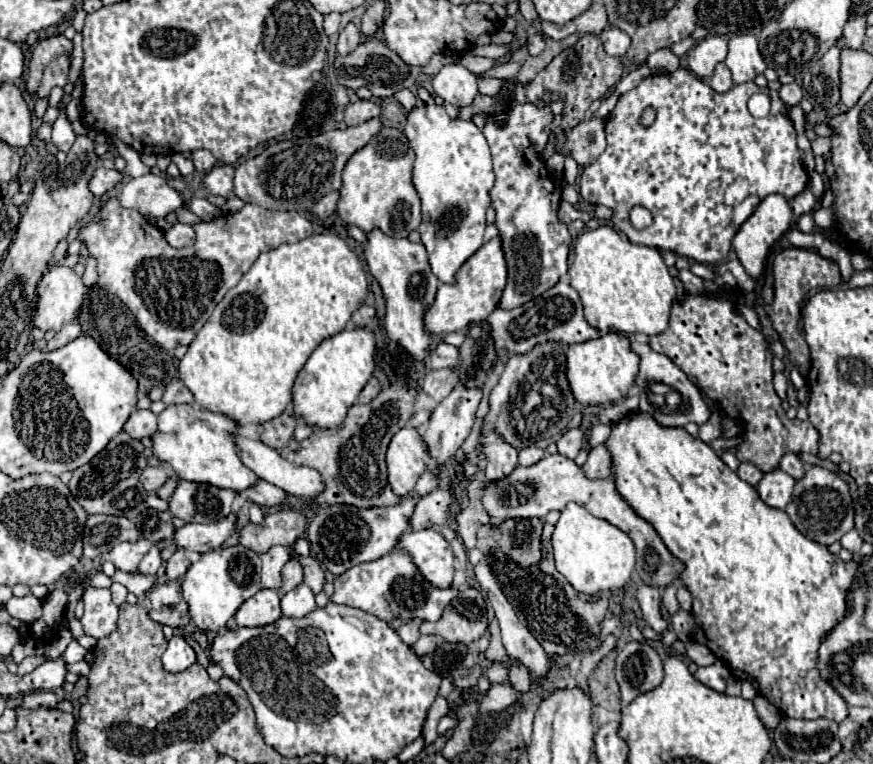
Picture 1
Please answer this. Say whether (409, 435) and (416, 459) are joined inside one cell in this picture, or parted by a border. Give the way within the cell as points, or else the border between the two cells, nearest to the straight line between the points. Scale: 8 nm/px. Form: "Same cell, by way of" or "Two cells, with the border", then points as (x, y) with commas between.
Same cell, by way of (413, 447)

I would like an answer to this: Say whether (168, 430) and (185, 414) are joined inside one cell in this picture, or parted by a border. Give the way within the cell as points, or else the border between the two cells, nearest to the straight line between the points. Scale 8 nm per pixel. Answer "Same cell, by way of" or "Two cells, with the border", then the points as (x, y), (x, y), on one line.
Same cell, by way of (175, 420)

